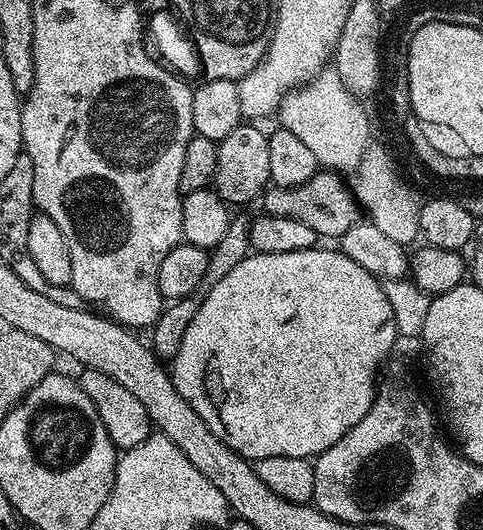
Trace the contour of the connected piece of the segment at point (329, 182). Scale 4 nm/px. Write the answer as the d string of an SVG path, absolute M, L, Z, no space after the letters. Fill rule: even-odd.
M319 171L307 183L290 189L270 188L264 194L264 212L273 217L283 219L296 219L299 223L311 227L311 231L317 233L318 238L333 237L340 239L349 227L359 221L359 204L353 196L352 188L346 183L346 178L340 173L332 171Z

